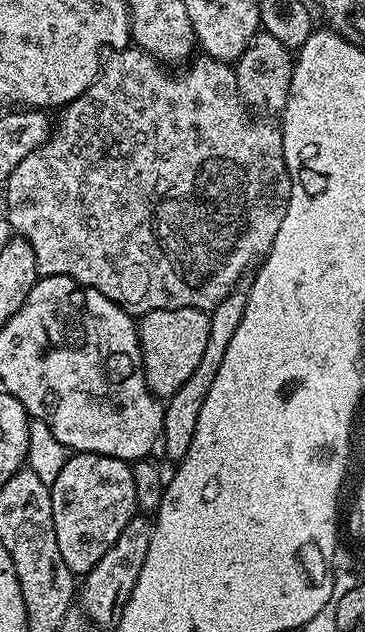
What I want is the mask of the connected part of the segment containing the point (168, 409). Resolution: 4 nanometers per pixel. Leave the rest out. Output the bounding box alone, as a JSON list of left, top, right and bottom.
[160,289,246,465]

